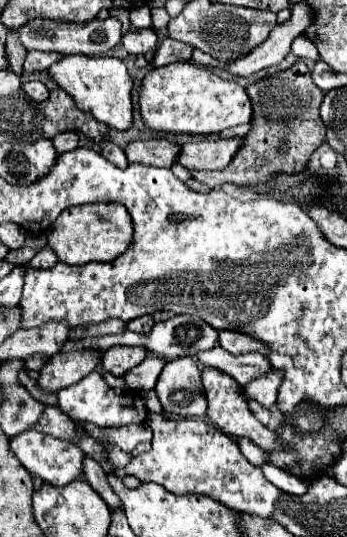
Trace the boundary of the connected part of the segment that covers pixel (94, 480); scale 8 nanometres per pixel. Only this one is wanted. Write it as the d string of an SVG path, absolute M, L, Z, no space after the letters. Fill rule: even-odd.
M86 456L86 462L84 462L84 478L86 478L86 482L106 500L108 506L112 506L112 508L122 506L120 498L114 494L114 490L110 488L108 480L106 480L106 472L104 472L102 466L100 466L96 460L92 460L90 456Z

